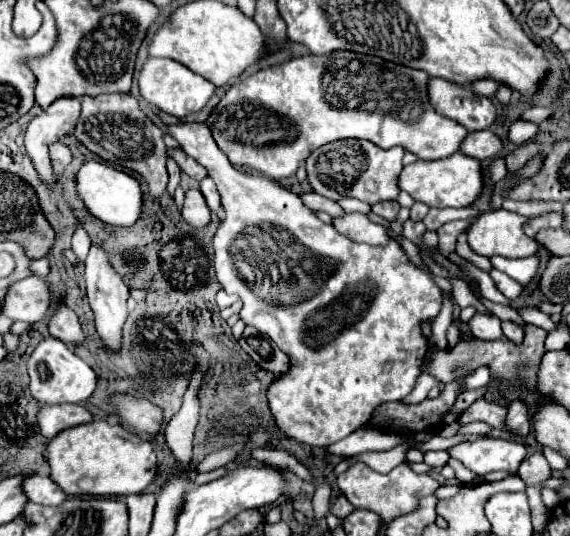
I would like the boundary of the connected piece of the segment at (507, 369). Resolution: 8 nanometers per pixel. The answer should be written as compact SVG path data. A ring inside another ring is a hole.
M525 325L525 337L523 343L513 343L507 337L495 339L495 341L481 341L481 339L473 339L469 343L457 343L457 347L449 353L439 351L433 355L433 361L425 361L423 363L423 373L429 373L433 377L437 377L439 381L447 384L454 379L461 379L472 373L479 367L489 367L491 377L499 379L499 381L509 381L521 389L535 389L535 381L537 381L537 369L539 369L539 361L545 353L543 341L547 337L547 331L535 325Z

